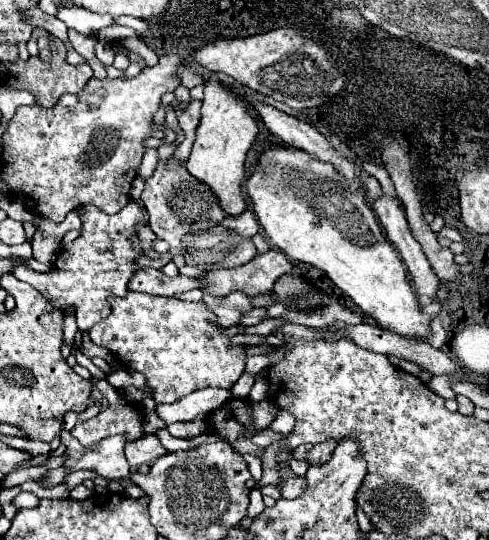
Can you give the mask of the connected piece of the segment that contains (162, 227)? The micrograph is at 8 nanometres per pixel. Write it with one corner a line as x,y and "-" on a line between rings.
171,159
167,165
157,165
155,175
145,181
141,201
145,203
149,215
149,227
159,239
169,243
171,255
181,251
181,241
187,233
211,229
225,219
223,209
219,207
211,191
207,191
207,187
203,187
177,159

